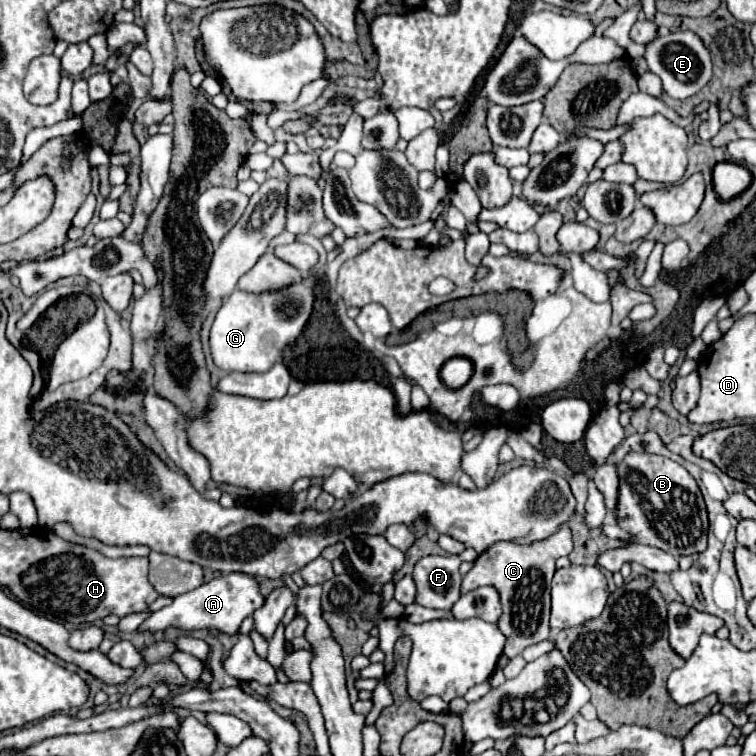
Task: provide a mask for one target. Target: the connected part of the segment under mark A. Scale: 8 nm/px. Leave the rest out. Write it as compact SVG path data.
M229 572L221 574L209 582L203 582L191 592L177 596L169 606L153 612L139 630L167 630L171 626L183 630L199 630L199 628L217 628L227 634L239 632L239 626L245 616L253 614L263 604L263 594L259 590L257 578L243 574L243 572Z

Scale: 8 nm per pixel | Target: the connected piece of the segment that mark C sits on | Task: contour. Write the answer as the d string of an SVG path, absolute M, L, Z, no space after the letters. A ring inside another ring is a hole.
M561 526L553 536L541 540L537 544L521 546L521 544L493 544L493 548L485 550L477 560L475 566L463 576L461 592L469 592L471 588L479 586L495 586L501 592L503 616L497 622L501 632L507 638L505 654L509 658L521 654L527 646L537 644L549 638L549 588L551 578L555 574L555 560L559 556L567 556L571 552L571 528Z

